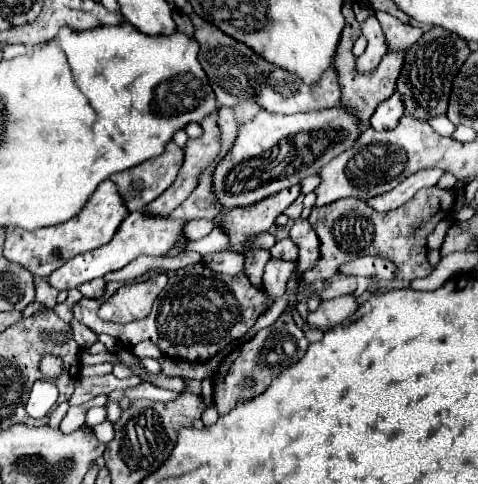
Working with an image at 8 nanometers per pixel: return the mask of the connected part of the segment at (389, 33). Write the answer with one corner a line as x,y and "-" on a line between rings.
376,11
376,19
380,21
382,31
386,35
386,41
388,41
388,49
392,49
392,51
406,51
424,35
424,31
420,27
412,27
408,23
402,23
390,13

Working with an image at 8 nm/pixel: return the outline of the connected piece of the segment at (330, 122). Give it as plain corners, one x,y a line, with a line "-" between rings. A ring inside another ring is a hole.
340,105
294,115
260,111
252,121
240,125
234,147
218,163
214,171
214,195
220,205
228,209
258,203
282,189
298,185
310,175
318,175
326,163
348,151
360,133
360,119
356,119
352,111
344,111

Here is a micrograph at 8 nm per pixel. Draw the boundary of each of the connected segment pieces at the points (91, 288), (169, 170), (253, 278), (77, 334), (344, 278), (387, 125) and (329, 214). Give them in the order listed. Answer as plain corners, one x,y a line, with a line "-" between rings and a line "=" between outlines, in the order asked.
94,279
94,281
88,281
84,285
78,287
78,291
84,295
84,297
102,297
104,293
104,281
102,279
=
170,141
160,157
112,175
112,181
118,185
128,211
144,211
174,183
184,163
182,151
182,147
=
252,251
246,257
246,273
248,279
254,287
260,287
260,291
264,291
264,283
262,283
262,273
264,273
264,265
270,259
270,251
=
72,319
72,321
70,321
70,325
72,325
72,331
74,331
74,339
78,341
78,345
80,345
80,347
88,349
90,345
94,345
94,343
96,343
96,333
92,333
92,331
90,331
88,327
84,327
80,321
=
340,275
340,277
334,277
332,283
322,291
322,299
334,299
334,297
340,297
340,295
346,295
346,293
354,293
356,291
356,277
354,275
=
394,93
392,97
388,97
386,101
382,101
378,105
376,113
370,117
370,127
376,131
392,129
392,127
396,127
396,123
400,121
402,115
404,115
404,103
402,103
400,95
=
430,187
424,191
418,191
404,207
398,207
388,213
378,213
372,207
368,207
362,199
340,199
336,203
324,205
324,207
312,207
312,213
308,217
310,225
320,237
320,261
314,269
306,271
302,277
312,283
316,279
330,279
338,275
338,269
342,263
348,263
362,255
378,255
388,257
396,263
400,273
406,281
426,277
430,275
432,267
426,261
426,237
432,233
438,221
442,221
448,213
448,217
454,211
456,195
454,191

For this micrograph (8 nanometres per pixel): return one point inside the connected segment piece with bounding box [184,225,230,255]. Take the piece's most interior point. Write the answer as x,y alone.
217,241

